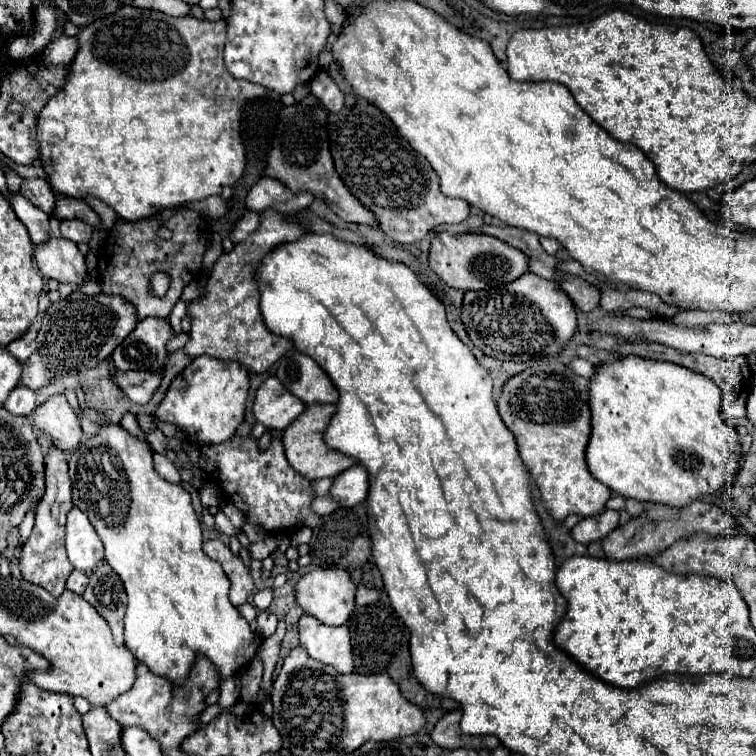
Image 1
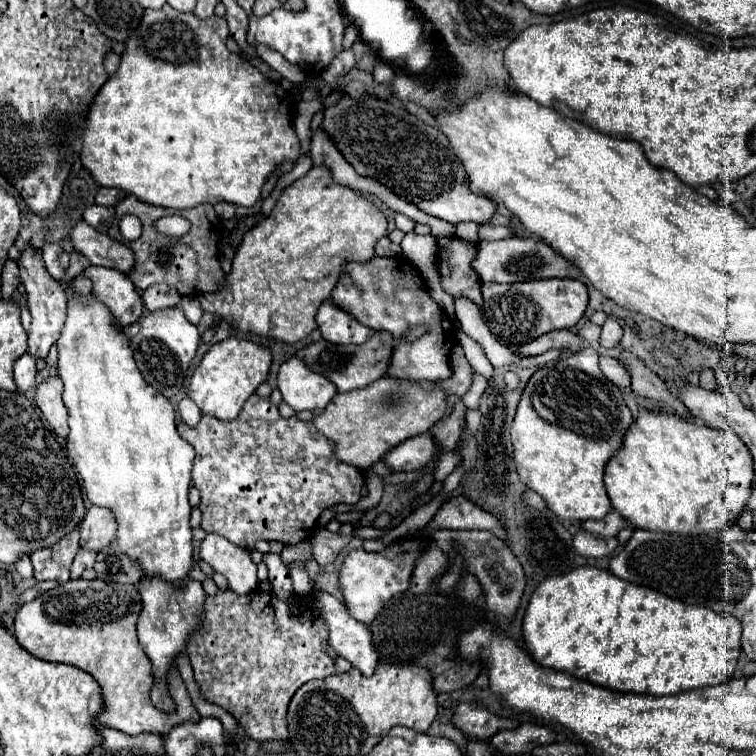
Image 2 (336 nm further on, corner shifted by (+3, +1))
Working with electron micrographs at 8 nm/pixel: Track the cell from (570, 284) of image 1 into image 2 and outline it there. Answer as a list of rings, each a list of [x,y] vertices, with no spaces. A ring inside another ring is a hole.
[[[623,353],[621,359],[631,367],[631,379],[633,379],[631,389],[633,389],[633,393],[661,401],[663,405],[671,407],[679,417],[693,419],[693,415],[687,411],[687,407],[677,397],[671,395],[665,381],[659,375],[655,375],[639,357],[635,357],[633,353]]]

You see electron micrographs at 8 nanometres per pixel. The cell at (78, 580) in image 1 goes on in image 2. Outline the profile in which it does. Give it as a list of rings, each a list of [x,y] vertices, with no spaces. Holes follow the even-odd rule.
[[[79,549],[77,555],[75,555],[75,561],[73,561],[73,567],[71,567],[71,579],[79,579],[85,569],[93,567],[95,565],[95,557],[97,557],[95,551]]]

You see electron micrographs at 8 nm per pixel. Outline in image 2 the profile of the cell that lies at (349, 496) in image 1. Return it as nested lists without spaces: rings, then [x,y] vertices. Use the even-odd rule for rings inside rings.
[[[427,431],[391,449],[383,461],[391,467],[391,471],[415,471],[431,463],[437,455],[437,449],[439,445],[435,437]]]

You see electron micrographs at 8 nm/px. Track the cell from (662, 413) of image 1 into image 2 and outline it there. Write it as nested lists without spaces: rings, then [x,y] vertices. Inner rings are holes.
[[[641,411],[637,421],[629,427],[623,449],[605,467],[605,487],[615,511],[621,513],[633,527],[679,533],[687,537],[695,535],[723,535],[723,531],[737,523],[741,511],[747,505],[755,483],[753,457],[745,443],[733,431],[701,427],[693,421],[685,421],[677,415],[663,415],[653,411]]]

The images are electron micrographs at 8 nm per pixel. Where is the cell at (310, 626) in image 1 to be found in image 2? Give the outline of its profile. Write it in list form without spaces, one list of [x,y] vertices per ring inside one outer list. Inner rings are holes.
[[[321,591],[315,593],[315,597],[323,609],[323,617],[329,623],[331,647],[363,675],[373,675],[379,663],[379,653],[373,647],[369,627],[349,617],[345,601]]]

